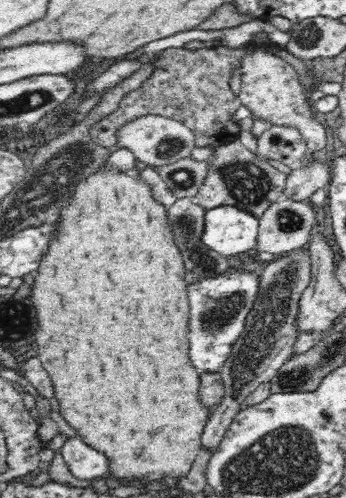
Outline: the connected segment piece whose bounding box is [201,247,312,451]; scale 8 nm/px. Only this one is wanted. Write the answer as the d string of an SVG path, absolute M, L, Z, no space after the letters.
M304 247L292 250L266 263L259 274L259 286L255 304L250 308L242 336L233 346L230 358L221 366L219 375L225 386L224 400L209 417L206 430L202 433L201 444L215 451L241 403L261 384L271 382L276 373L294 355L294 344L300 336L298 313L300 298L312 280L312 259Z

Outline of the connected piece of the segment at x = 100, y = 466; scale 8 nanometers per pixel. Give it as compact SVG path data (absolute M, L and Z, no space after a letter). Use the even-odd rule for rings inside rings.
M67 436L61 455L69 467L71 474L79 480L99 479L110 470L110 460L98 450L86 446L82 440Z

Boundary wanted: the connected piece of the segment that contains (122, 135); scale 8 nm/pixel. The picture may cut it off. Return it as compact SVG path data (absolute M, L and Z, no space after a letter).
M146 115L130 121L121 128L117 134L116 148L128 148L143 167L158 167L164 164L174 164L180 158L190 156L190 152L197 146L193 130L179 120L160 115Z

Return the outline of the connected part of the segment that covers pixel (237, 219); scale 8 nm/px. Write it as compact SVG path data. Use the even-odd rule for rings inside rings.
M221 206L205 212L202 242L220 257L233 258L257 248L259 220L246 211Z

